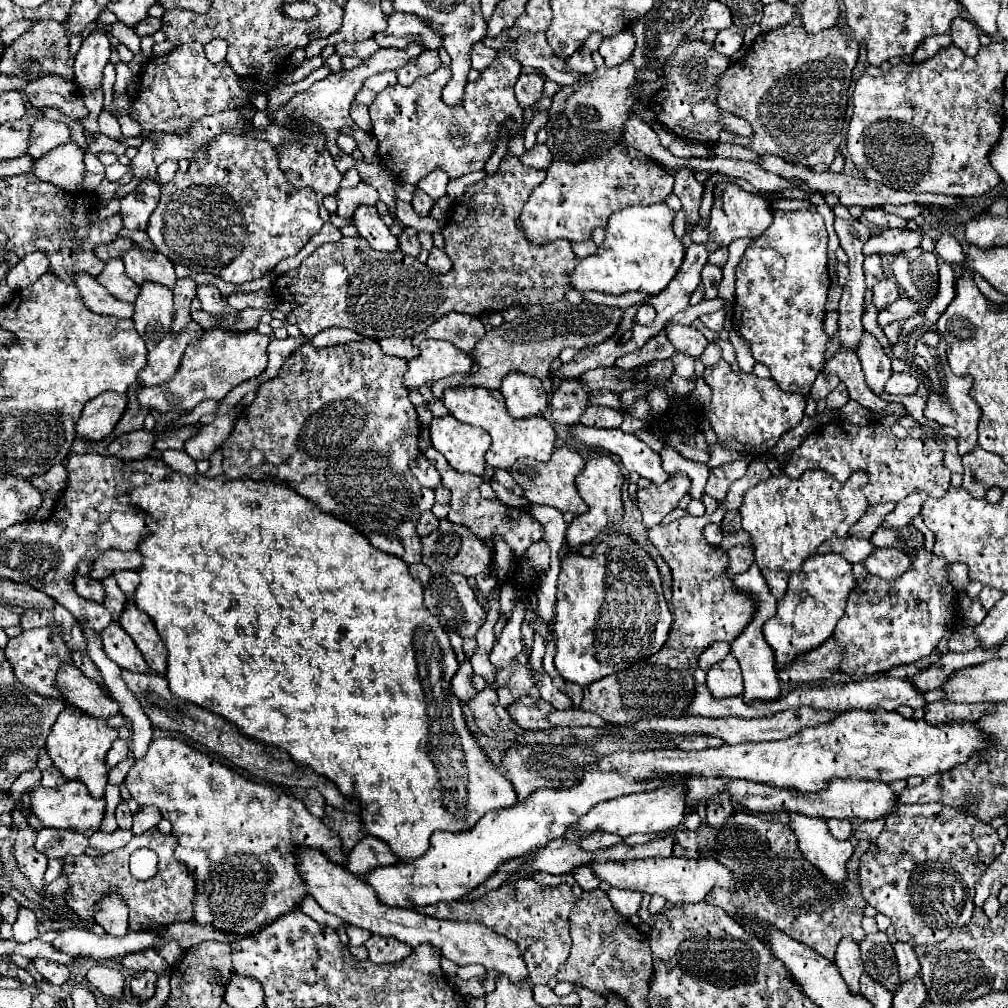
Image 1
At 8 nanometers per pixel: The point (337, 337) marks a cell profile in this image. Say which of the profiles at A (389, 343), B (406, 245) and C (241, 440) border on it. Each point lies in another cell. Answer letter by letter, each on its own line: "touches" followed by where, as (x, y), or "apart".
A: apart
B: apart
C: touches (334, 344)

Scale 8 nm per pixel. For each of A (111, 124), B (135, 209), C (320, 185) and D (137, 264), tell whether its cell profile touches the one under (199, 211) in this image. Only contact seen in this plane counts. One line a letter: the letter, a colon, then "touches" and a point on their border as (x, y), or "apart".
A: apart
B: touches (159, 196)
C: touches (286, 178)
D: touches (165, 256)

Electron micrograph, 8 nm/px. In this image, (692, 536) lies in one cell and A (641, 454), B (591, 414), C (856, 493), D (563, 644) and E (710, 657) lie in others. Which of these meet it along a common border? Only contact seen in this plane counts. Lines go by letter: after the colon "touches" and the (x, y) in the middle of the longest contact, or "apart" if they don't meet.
A: apart
B: apart
C: touches (750, 488)
D: touches (637, 661)
E: touches (707, 648)

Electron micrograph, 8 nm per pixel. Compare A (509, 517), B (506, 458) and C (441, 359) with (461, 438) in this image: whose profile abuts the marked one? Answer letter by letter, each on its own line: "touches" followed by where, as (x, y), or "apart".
A: touches (451, 465)
B: touches (481, 428)
C: apart

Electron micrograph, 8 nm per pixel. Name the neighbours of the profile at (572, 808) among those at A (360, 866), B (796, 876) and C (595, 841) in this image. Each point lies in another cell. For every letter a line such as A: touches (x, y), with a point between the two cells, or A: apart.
A: touches (382, 865)
B: touches (550, 842)
C: apart

